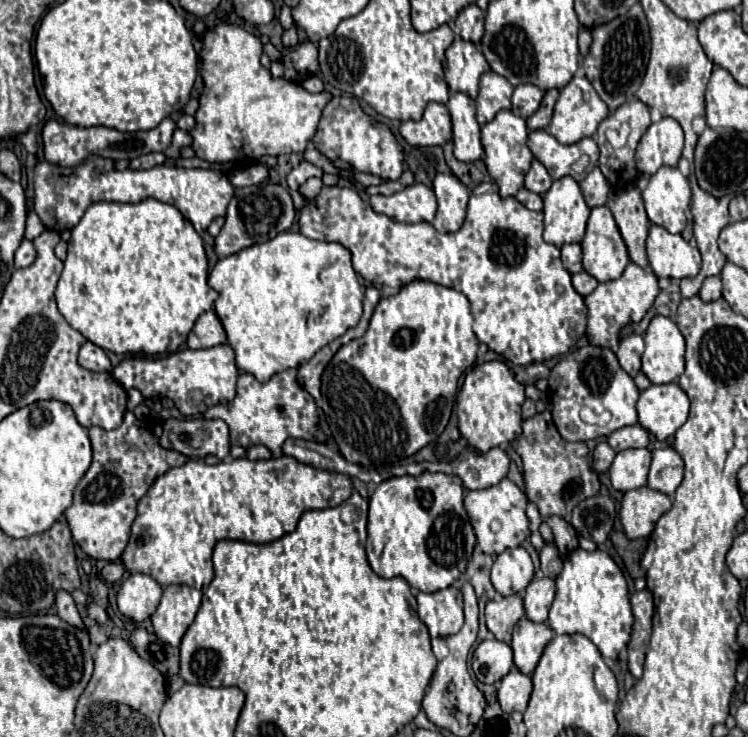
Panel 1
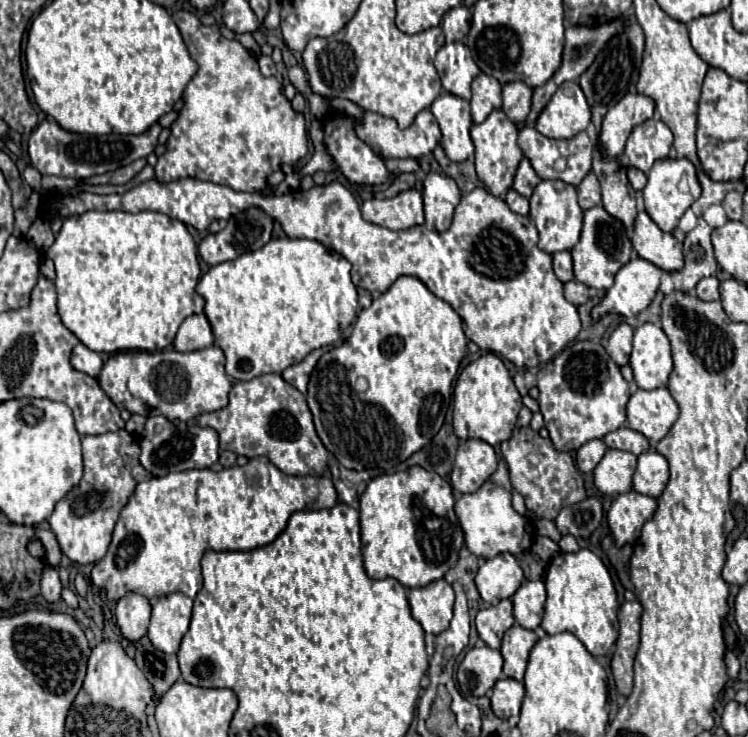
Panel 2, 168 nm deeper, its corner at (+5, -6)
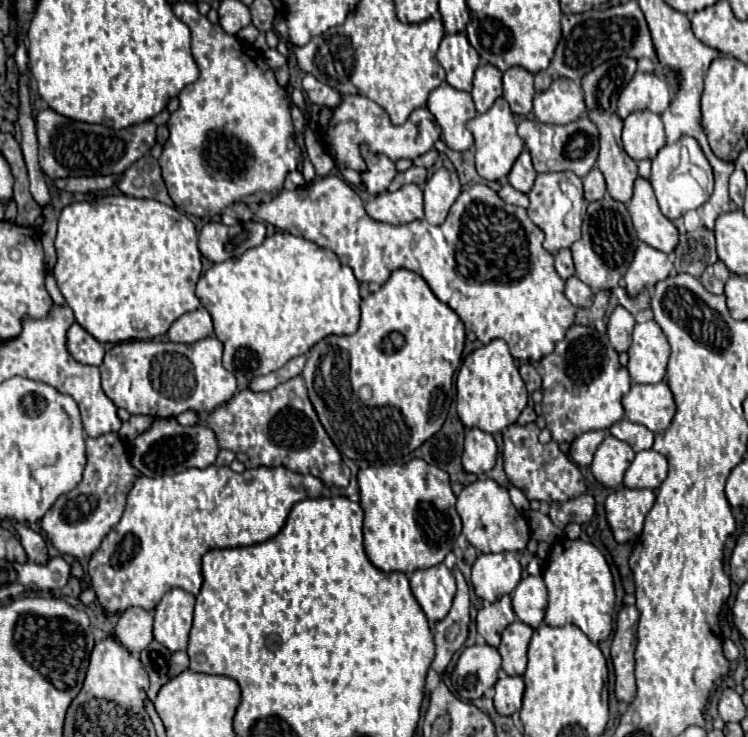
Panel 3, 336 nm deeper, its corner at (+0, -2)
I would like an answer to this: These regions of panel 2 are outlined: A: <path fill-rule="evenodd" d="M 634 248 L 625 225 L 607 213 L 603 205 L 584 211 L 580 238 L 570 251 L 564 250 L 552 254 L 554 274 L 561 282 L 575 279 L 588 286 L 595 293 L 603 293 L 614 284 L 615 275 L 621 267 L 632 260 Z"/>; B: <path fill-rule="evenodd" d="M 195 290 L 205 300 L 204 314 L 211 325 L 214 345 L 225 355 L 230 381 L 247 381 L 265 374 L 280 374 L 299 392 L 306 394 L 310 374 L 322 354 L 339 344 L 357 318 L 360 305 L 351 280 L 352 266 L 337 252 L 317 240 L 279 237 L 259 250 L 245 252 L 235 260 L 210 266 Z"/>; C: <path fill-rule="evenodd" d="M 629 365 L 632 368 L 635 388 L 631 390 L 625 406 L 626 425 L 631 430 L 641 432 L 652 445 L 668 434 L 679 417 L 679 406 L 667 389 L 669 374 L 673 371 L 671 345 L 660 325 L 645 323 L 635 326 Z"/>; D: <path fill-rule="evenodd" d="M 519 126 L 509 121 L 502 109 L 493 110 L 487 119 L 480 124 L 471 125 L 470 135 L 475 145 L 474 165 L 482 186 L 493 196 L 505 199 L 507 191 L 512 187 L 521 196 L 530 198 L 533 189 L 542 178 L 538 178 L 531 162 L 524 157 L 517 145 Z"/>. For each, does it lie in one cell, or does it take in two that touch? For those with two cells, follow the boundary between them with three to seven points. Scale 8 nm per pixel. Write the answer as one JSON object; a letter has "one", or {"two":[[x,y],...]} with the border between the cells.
{"A":{"two":[[570,251],[572,265],[574,278]]},"B":{"two":[[334,345],[330,344],[312,349],[297,363],[289,365],[279,373]]},"C":{"two":[[666,387],[659,386],[653,389],[635,388]]},"D":{"two":[[523,156],[513,174],[512,186]]}}

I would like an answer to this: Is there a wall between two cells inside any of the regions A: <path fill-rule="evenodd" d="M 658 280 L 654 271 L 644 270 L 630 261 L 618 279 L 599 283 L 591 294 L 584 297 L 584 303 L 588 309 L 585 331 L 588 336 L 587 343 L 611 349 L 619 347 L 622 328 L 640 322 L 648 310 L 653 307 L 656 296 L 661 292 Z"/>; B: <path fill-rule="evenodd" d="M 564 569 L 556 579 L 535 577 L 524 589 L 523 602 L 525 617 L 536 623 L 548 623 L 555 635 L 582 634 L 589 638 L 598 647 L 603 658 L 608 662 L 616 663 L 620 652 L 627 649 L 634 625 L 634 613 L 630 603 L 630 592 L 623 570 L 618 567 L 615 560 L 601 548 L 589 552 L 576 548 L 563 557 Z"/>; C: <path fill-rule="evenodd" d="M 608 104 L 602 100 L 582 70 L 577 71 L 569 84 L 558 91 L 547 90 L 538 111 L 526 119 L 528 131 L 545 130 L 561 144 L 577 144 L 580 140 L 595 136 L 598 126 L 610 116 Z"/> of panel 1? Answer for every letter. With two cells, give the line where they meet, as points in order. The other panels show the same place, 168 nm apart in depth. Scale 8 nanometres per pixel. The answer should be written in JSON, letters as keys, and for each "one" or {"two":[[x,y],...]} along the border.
{"A":"one","B":{"two":[[555,579],[556,588],[553,601],[549,607],[547,622]]},"C":{"two":[[559,91],[553,110],[547,129]]}}

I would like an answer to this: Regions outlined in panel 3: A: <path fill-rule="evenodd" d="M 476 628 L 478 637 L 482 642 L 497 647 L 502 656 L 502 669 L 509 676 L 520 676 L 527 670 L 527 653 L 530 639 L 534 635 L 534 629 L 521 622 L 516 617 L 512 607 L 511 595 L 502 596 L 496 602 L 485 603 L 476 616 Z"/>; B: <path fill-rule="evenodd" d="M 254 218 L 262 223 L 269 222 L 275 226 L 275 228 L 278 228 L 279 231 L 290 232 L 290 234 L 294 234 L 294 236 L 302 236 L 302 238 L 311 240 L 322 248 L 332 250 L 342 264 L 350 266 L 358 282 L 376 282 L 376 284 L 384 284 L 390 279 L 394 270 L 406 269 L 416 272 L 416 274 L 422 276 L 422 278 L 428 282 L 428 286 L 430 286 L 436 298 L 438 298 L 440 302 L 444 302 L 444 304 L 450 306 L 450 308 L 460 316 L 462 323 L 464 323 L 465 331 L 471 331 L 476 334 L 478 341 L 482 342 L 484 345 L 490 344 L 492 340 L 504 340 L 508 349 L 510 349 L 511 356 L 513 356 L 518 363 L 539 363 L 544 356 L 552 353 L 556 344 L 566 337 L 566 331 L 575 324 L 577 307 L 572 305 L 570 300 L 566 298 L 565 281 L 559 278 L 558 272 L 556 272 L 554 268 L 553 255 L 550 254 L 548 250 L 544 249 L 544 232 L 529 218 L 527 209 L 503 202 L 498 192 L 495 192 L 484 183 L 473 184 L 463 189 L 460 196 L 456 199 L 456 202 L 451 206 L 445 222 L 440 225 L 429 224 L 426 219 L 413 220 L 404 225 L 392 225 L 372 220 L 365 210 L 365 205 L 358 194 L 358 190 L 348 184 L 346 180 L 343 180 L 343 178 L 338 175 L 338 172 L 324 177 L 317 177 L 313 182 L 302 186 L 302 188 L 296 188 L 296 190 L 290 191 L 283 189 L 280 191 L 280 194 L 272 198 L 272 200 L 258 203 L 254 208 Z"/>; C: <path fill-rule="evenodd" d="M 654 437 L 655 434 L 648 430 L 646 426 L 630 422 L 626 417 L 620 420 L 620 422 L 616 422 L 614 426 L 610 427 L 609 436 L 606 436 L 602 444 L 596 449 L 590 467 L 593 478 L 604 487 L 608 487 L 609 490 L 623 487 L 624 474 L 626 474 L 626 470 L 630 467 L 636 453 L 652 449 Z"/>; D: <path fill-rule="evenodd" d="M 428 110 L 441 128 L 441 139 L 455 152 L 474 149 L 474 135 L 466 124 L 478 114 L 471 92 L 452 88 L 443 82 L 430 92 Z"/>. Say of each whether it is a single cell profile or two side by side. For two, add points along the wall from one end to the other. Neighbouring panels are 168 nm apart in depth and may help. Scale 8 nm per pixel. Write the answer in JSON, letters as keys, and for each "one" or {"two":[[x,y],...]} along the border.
{"A":{"two":[[516,618],[501,632],[500,642],[497,647]]},"B":"one","C":{"two":[[609,435],[611,434],[624,441],[635,453]]},"D":"one"}

